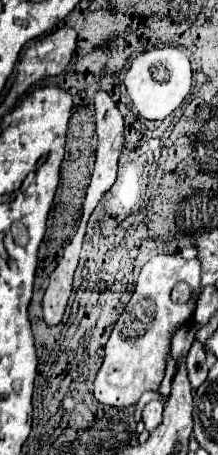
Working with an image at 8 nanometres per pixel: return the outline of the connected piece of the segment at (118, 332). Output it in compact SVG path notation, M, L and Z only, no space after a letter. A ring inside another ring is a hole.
M162 253L152 257L140 271L136 289L124 313L116 321L106 343L104 363L94 381L94 397L102 405L130 407L136 405L142 393L158 391L166 373L166 351L178 327L186 325L196 309L196 291L200 287L200 261L184 259L180 253ZM170 281L186 281L192 287L188 303L170 301Z

